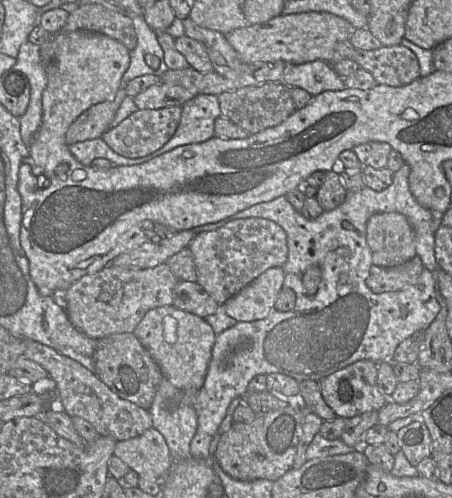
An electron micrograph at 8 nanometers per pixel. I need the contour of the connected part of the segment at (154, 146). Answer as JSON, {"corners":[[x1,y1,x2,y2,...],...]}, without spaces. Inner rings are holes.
{"corners":[[181,106,138,109,118,125,110,127,101,138,113,151,126,158,147,156,161,149,172,138,179,126,181,114]]}

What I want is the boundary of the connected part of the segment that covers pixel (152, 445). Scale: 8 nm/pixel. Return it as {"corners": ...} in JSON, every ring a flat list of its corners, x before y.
{"corners":[[153,427,135,438,117,441,113,456,120,458,139,477,152,482,161,482,172,465,164,437]]}

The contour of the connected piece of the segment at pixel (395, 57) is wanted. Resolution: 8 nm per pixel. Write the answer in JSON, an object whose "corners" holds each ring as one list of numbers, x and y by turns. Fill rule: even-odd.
{"corners":[[400,44,369,51,356,49,352,60,369,72,378,85,402,87,421,77,417,57]]}

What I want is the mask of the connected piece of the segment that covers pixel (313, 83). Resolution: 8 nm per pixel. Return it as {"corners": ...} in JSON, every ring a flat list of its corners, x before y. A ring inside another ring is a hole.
{"corners":[[323,60,288,65,280,83,290,88,302,88,313,97,325,91,346,89,344,80,329,62]]}

